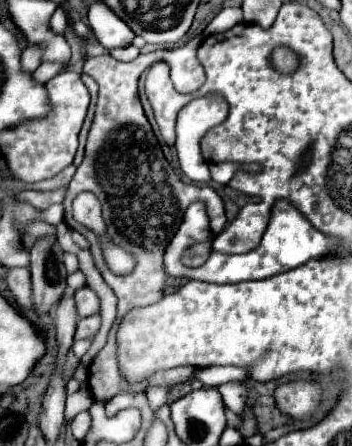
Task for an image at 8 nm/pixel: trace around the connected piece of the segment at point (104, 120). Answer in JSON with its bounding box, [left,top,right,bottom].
[65,54,227,318]

